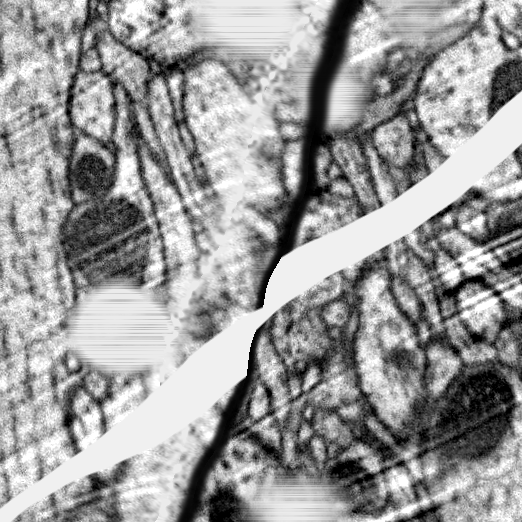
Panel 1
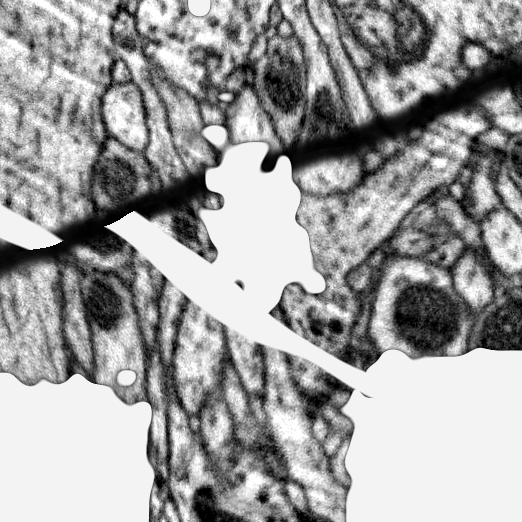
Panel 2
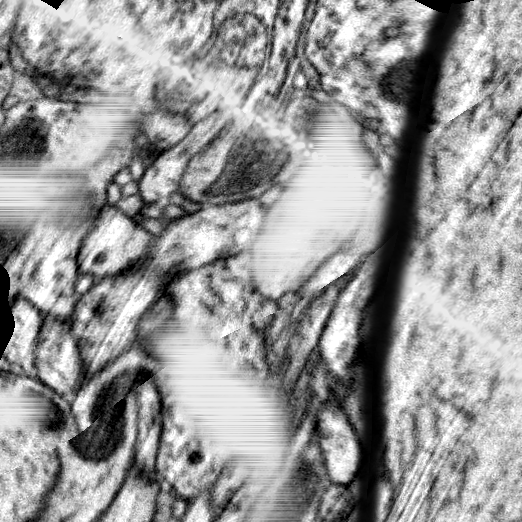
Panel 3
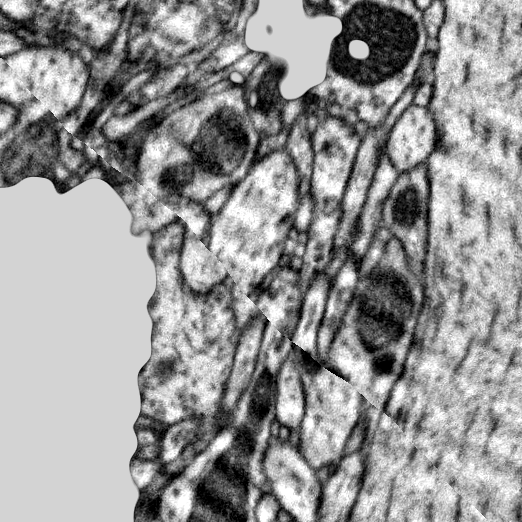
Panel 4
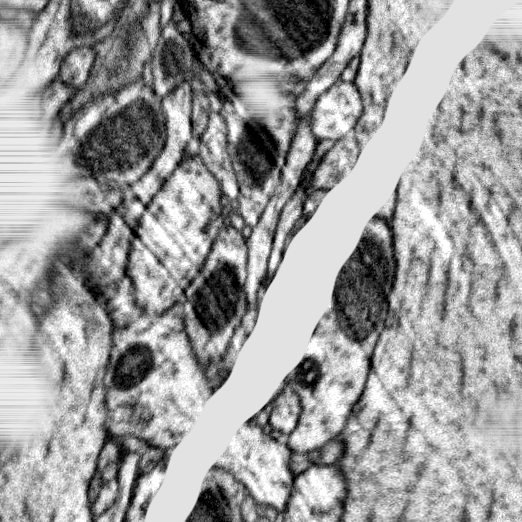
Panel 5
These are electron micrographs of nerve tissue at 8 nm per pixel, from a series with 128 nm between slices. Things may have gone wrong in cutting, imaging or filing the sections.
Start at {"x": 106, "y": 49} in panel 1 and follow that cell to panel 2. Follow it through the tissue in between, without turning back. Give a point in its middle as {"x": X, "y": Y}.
{"x": 187, "y": 126}

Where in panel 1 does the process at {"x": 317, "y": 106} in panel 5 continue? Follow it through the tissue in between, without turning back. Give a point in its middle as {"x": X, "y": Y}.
{"x": 93, "y": 108}

